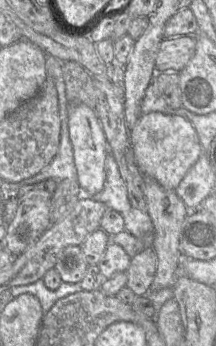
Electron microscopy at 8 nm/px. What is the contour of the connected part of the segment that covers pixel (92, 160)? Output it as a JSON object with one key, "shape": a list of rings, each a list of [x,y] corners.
{"shape":[[[83,103],[69,105],[68,126],[78,183],[84,191],[95,195],[102,191],[106,180],[105,160],[109,148],[104,131],[95,111]]]}

